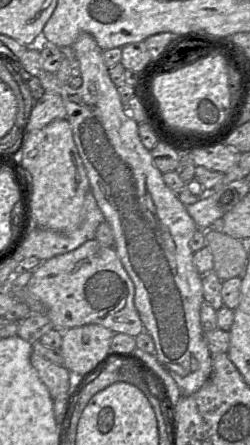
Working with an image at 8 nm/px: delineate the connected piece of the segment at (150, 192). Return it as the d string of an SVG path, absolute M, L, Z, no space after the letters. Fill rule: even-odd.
M82 33L72 47L80 64L82 85L79 88L73 89L61 83L55 73L45 70L41 70L37 77L46 93L59 94L64 102L67 121L85 166L90 190L113 231L117 255L134 283L134 305L144 331L153 338L155 356L176 382L181 396L191 395L206 383L212 372L212 354L200 321L200 308L205 302L202 275L194 265L194 252L190 248L190 241L199 228L178 195L166 185L163 173L154 165L151 152L143 145L138 132L139 124L125 109L110 78L109 68L104 64L104 51L89 33Z

